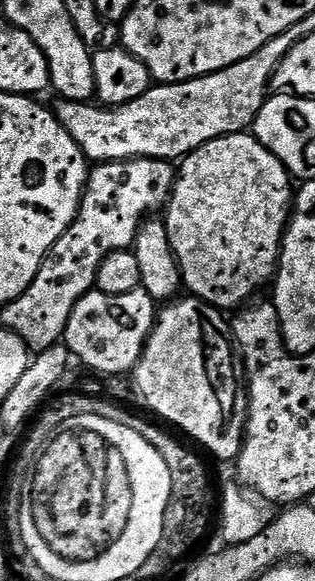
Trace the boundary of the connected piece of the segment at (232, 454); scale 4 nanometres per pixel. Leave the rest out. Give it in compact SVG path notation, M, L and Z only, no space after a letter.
M198 298L183 299L168 303L164 307L167 309L158 313L155 328L143 347L143 357L133 369L135 384L144 402L160 416L160 421L168 420L163 422L176 424L184 437L192 436L200 444L200 449L208 448L217 459L234 461L243 449L243 439L247 433L249 397L243 357L235 342L232 325L223 317L226 315L220 309Z

